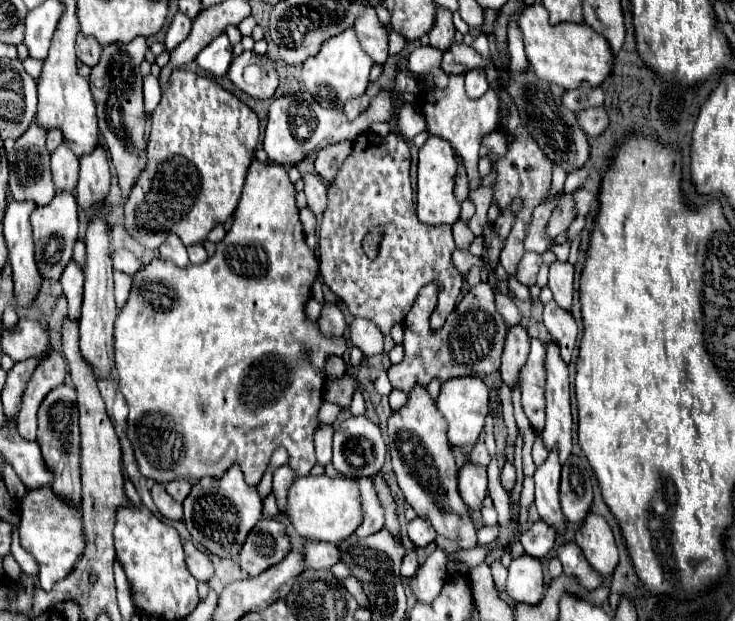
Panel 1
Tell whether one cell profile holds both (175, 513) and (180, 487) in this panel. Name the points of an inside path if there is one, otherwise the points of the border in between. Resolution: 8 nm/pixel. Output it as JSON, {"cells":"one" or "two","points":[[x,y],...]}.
{"cells":"two","points":[[164,484],[164,487],[166,488],[166,491],[170,494],[170,497],[172,497],[172,499],[175,499],[177,502],[183,503]]}

